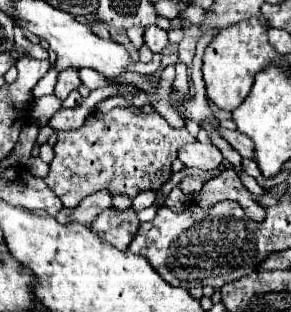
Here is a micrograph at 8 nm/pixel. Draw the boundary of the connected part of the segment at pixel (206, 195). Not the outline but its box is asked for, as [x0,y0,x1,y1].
[193,168,265,222]

